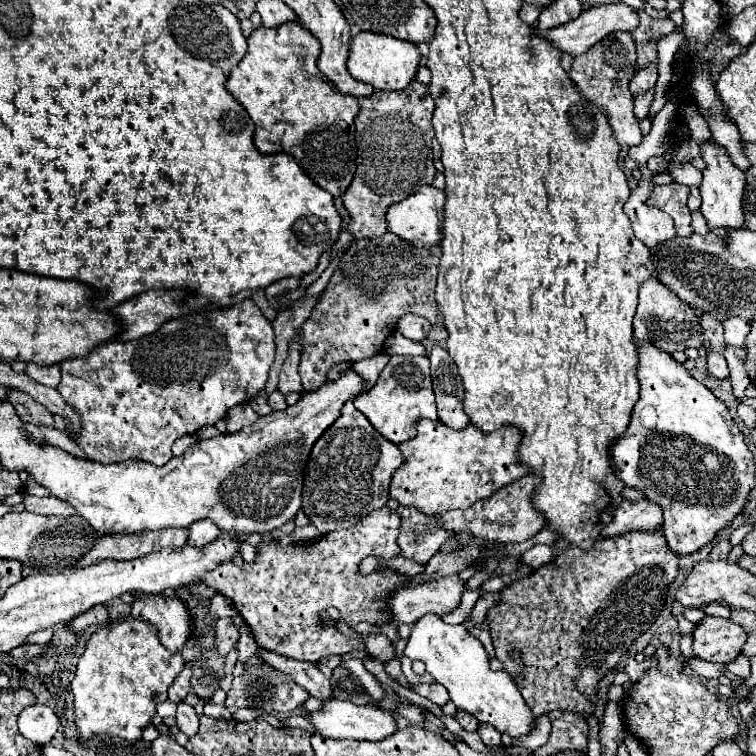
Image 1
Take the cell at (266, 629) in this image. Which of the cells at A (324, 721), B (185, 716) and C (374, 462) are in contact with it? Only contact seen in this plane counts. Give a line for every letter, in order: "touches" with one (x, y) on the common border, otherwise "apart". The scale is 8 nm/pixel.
A: apart
B: apart
C: touches (359, 520)

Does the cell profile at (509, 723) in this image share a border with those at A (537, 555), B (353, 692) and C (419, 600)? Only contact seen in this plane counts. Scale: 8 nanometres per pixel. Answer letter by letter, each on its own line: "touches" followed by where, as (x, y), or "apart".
A: apart
B: apart
C: touches (428, 612)

